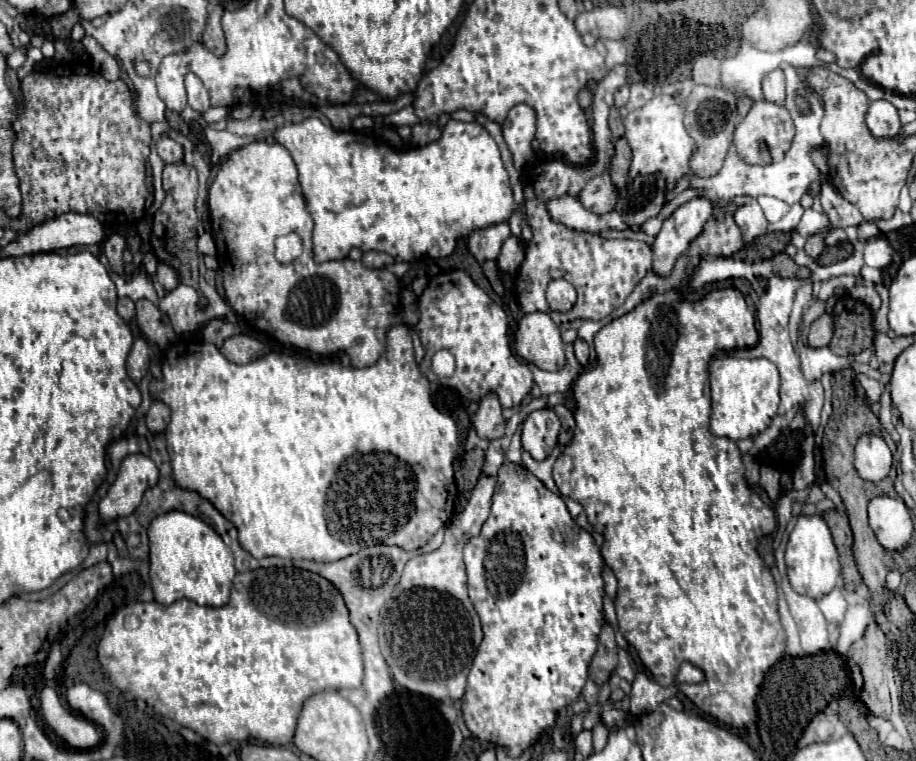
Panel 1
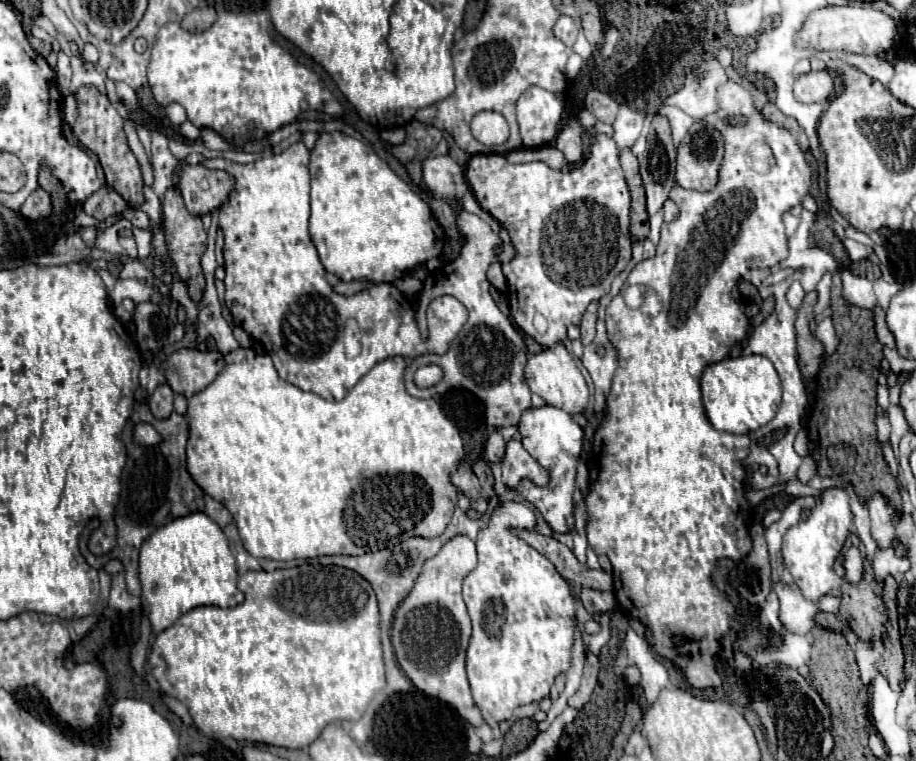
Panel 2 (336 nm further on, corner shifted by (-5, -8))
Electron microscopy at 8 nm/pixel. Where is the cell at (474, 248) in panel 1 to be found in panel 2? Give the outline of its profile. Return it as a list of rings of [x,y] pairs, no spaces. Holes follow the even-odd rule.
[[[463,211],[459,215],[459,231],[467,237],[467,243],[461,249],[461,255],[445,265],[443,269],[431,273],[423,283],[423,293],[417,307],[417,327],[421,331],[421,337],[427,337],[427,323],[425,323],[425,309],[431,303],[431,299],[439,295],[453,295],[469,309],[469,319],[463,325],[459,337],[453,341],[447,355],[421,355],[413,359],[411,367],[405,371],[405,385],[409,395],[429,399],[433,395],[443,395],[451,387],[463,387],[475,393],[485,403],[485,417],[489,427],[509,427],[517,425],[519,417],[525,409],[529,409],[529,385],[523,377],[523,367],[527,363],[527,349],[523,343],[523,337],[511,321],[499,311],[493,297],[489,295],[489,281],[485,277],[485,271],[489,263],[493,261],[509,261],[507,257],[507,245],[503,245],[503,255],[495,255],[493,247],[501,243],[499,235],[491,231],[491,227],[477,219],[477,215],[469,215]],[[421,365],[439,365],[443,369],[443,379],[429,387],[429,389],[417,389],[413,383],[413,375]]]

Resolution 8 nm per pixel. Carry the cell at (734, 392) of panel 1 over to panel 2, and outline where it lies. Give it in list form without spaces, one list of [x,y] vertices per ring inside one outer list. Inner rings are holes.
[[[741,355],[707,365],[701,377],[701,391],[711,425],[735,435],[745,435],[763,427],[775,417],[781,405],[781,381],[777,379],[777,371],[773,371],[773,363],[763,355]]]

